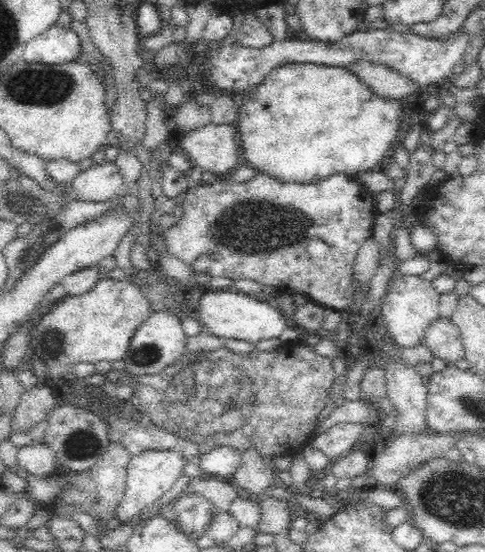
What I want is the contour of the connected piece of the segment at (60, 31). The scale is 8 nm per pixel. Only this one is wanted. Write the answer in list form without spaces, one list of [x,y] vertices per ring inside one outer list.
[[[71,24],[52,25],[46,32],[32,40],[23,54],[23,61],[26,63],[45,66],[82,64],[82,58],[81,42]]]

